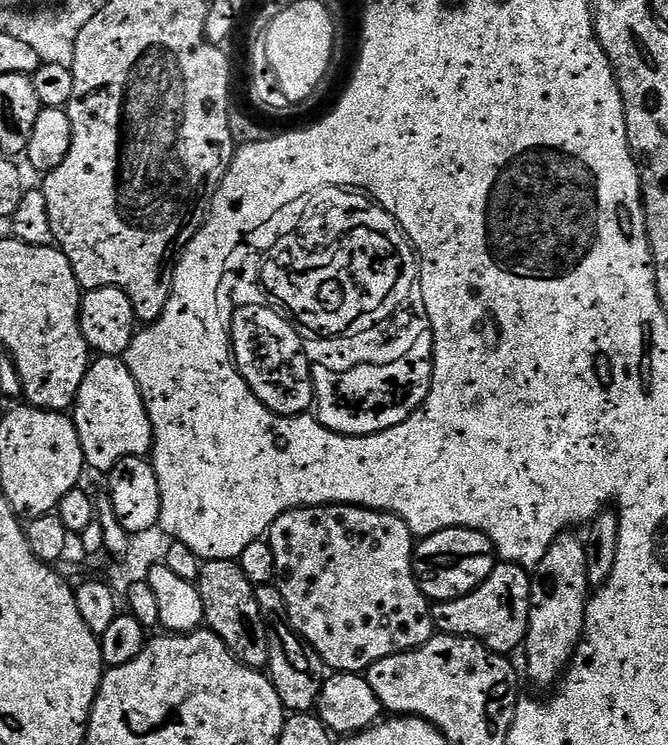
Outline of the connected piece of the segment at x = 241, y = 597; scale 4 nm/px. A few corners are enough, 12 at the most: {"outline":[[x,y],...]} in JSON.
{"outline":[[205,560],[204,624],[247,668],[268,668],[256,585],[234,560]]}

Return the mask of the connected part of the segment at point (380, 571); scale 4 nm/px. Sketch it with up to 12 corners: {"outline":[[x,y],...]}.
{"outline":[[393,512],[268,527],[296,635],[333,673],[421,648],[432,609]]}

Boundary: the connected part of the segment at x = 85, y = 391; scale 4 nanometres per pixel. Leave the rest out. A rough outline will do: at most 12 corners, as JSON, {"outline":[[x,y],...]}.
{"outline":[[121,357],[89,363],[71,418],[107,474],[152,451],[150,414]]}

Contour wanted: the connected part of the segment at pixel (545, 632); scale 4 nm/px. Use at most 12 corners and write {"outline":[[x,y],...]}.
{"outline":[[559,536],[532,576],[522,653],[551,689],[584,635],[585,541]]}

